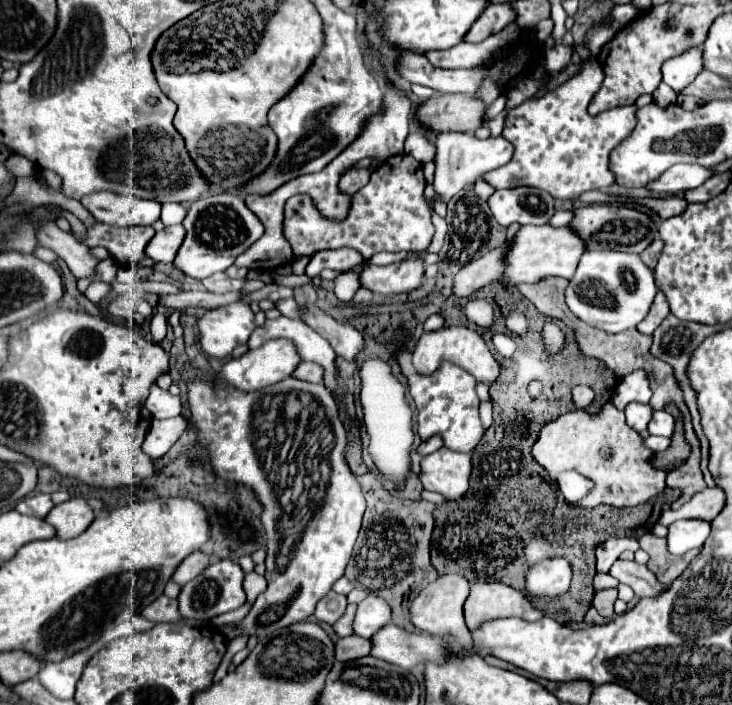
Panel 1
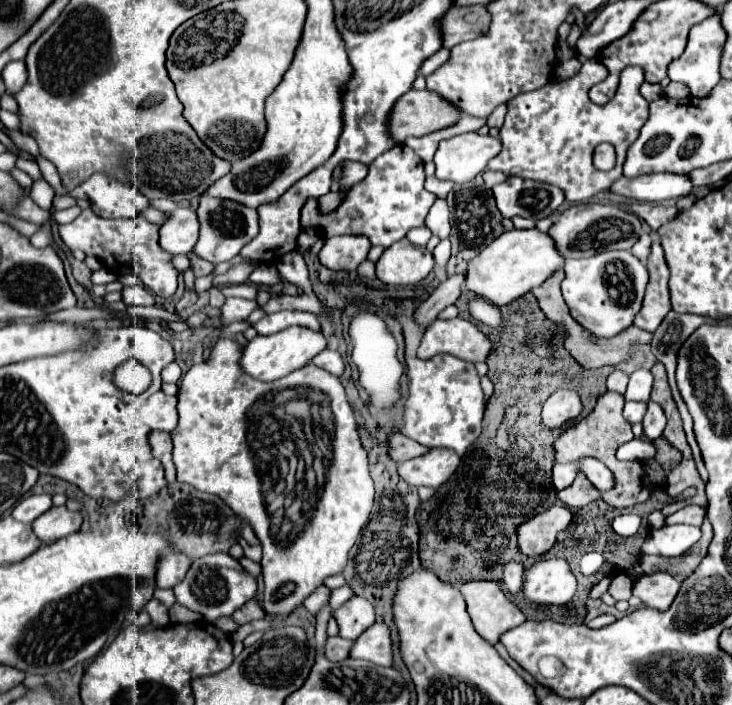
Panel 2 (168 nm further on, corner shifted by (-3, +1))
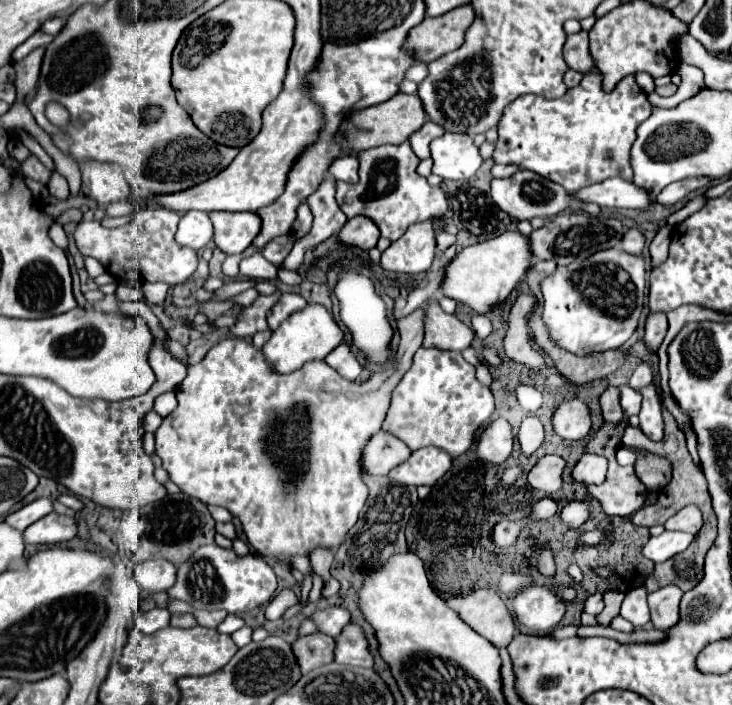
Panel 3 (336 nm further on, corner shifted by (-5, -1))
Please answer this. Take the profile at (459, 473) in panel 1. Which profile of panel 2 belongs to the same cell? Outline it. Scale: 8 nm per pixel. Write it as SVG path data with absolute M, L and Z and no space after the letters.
M431 448L427 454L399 464L399 476L411 486L439 488L457 470L461 458L447 448Z

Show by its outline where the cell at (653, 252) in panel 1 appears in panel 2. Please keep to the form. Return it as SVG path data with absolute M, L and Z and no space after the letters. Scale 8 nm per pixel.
M641 234L639 236L639 240L633 244L633 248L631 248L631 252L645 264L647 262L647 258L649 258L649 252L651 252L651 236L649 234Z

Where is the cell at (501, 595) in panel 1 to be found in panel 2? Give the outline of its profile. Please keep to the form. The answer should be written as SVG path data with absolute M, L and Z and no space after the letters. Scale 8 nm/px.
M477 580L477 582L465 582L461 588L461 594L467 602L467 612L473 620L473 626L475 630L491 644L497 644L501 634L505 634L507 630L519 626L525 622L525 616L523 612L503 594L503 590L499 588L497 582L483 582L483 580Z

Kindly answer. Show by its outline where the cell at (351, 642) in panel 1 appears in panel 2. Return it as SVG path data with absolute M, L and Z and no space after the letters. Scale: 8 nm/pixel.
M329 636L325 642L325 658L331 662L339 662L347 658L347 650L351 650L351 642L339 638L339 636Z

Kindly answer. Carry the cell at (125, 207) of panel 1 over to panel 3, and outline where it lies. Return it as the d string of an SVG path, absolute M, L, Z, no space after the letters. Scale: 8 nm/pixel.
M87 162L81 164L81 192L97 202L97 208L105 212L105 208L113 202L129 200L131 186L123 178L123 172L117 164L101 164Z

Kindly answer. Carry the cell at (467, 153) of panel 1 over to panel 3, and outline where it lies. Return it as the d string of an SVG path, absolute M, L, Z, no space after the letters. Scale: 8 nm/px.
M451 132L431 142L431 158L435 162L433 174L445 180L469 180L483 164L473 138Z

